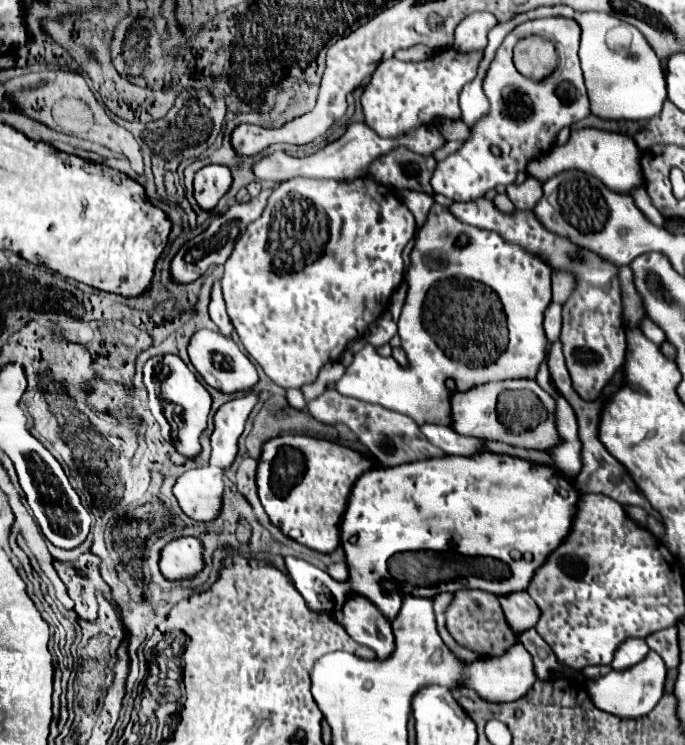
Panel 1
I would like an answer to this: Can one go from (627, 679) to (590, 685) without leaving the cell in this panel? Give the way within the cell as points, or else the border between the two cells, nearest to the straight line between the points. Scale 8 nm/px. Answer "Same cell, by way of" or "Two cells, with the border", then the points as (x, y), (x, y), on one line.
Same cell, by way of (609, 690)

